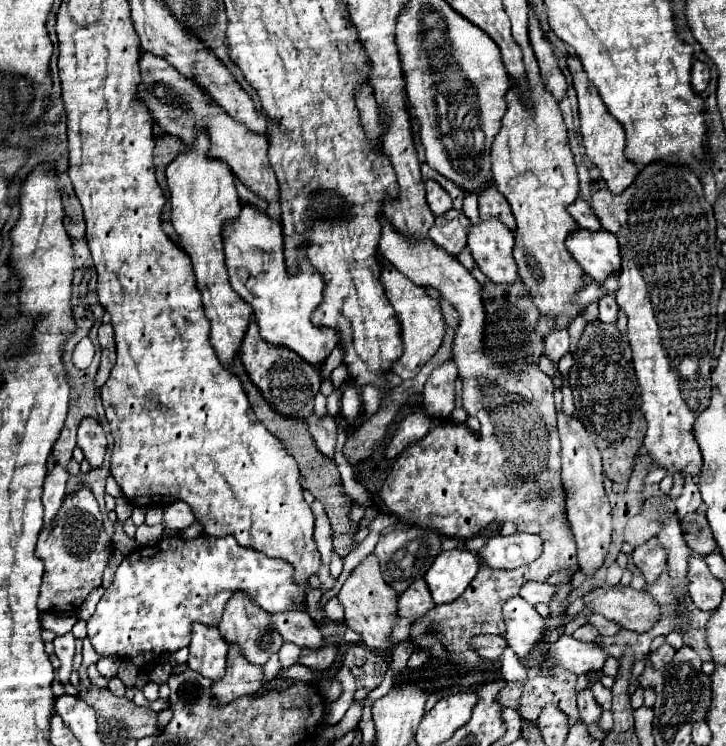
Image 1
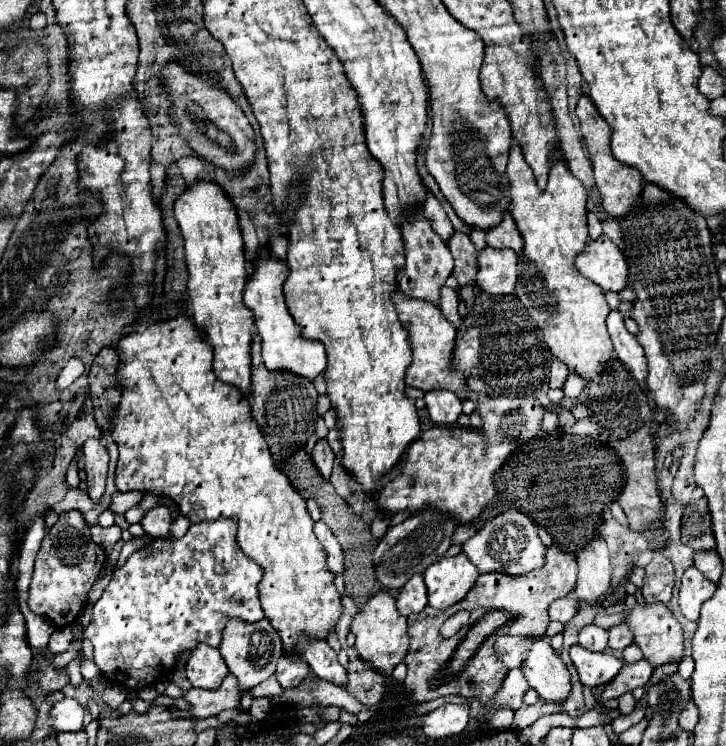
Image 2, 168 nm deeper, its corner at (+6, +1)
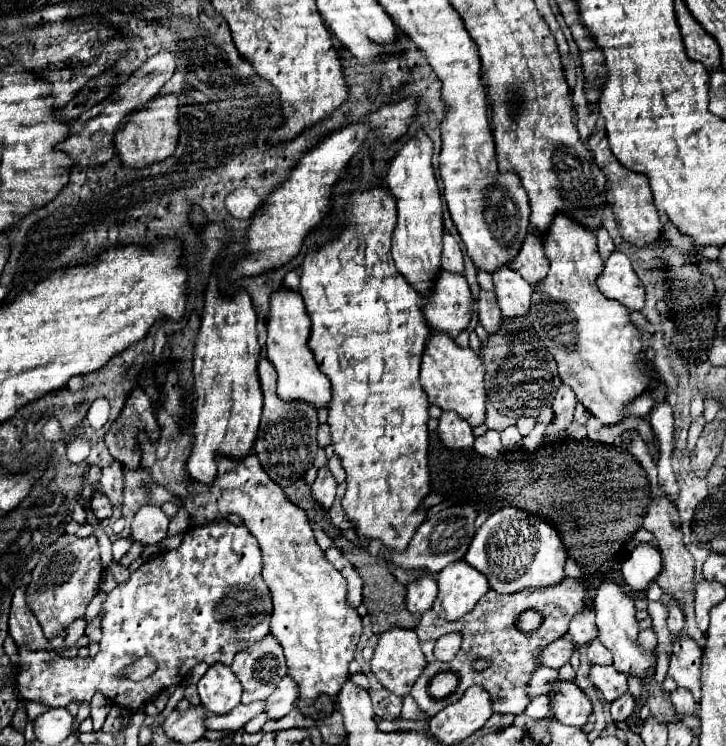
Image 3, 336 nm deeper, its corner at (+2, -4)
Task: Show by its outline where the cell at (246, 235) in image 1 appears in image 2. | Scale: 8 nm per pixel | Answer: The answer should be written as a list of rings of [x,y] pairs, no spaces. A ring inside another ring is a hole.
[[[261,256],[255,258],[253,274],[249,276],[245,292],[243,292],[243,302],[255,314],[255,326],[257,326],[257,332],[259,332],[261,342],[263,342],[261,354],[263,354],[265,366],[269,370],[289,370],[293,374],[299,374],[299,376],[313,380],[327,366],[325,346],[317,340],[305,340],[301,336],[301,328],[295,324],[293,316],[287,310],[285,298],[283,298],[285,276],[287,276],[285,260],[261,258]]]

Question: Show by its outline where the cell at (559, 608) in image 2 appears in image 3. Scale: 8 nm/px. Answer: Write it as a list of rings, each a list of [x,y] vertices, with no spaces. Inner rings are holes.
[[[587,607],[581,615],[573,617],[573,623],[569,625],[569,637],[577,643],[589,643],[597,639],[597,625],[595,625],[595,617],[593,617],[593,609]]]

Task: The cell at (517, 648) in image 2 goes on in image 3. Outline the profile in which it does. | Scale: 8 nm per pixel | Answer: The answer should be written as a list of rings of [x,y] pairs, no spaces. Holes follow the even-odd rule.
[[[565,635],[559,641],[555,641],[553,645],[547,645],[545,649],[541,649],[541,665],[561,669],[565,663],[569,663],[575,649],[577,649],[577,645]]]

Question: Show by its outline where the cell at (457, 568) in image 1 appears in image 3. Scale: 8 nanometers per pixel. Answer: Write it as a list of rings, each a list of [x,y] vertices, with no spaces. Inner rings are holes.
[[[455,561],[437,573],[439,593],[433,611],[447,621],[457,621],[473,611],[477,601],[491,589],[485,575],[467,561]]]

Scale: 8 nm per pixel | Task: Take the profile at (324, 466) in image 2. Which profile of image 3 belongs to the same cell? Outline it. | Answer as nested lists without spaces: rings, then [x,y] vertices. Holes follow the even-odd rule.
[[[327,467],[319,469],[317,479],[315,479],[315,483],[311,485],[311,493],[313,493],[313,499],[315,499],[317,503],[321,503],[321,507],[327,509],[327,511],[329,511],[329,507],[333,505],[335,487],[337,487],[337,483],[335,483],[331,471],[329,471]]]

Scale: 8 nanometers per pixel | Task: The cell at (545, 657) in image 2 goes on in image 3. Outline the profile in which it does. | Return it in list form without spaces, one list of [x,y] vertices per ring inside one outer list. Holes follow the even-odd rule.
[[[557,681],[553,683],[555,691],[551,691],[551,709],[555,719],[563,725],[571,725],[583,729],[587,717],[591,715],[591,701],[587,695],[571,681]]]

